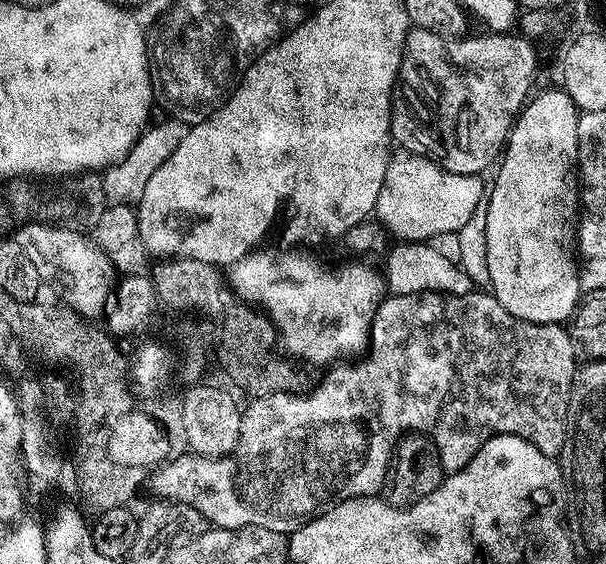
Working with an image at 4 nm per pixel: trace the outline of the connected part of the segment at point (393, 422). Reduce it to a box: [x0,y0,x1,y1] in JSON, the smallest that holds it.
[150,289,578,533]

